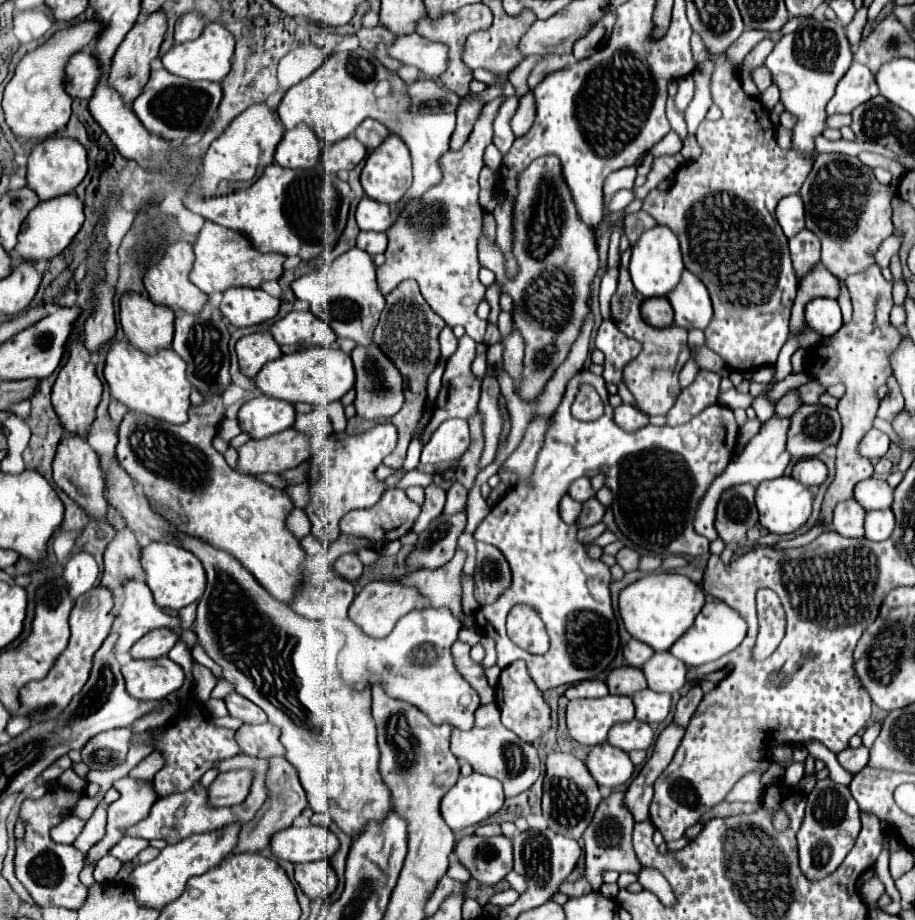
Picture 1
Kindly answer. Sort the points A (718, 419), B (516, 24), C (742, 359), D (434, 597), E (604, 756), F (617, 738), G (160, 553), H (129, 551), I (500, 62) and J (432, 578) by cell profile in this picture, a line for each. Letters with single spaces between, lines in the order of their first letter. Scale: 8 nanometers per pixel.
A
B I
C
D J
E
F
G
H

